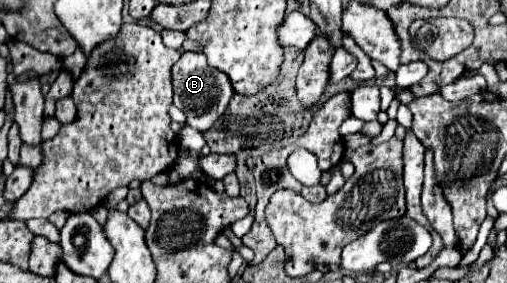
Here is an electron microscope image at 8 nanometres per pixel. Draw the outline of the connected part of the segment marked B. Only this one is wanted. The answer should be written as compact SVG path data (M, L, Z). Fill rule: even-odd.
M182 52L176 66L172 66L172 86L174 86L174 106L178 106L186 114L188 118L186 124L200 132L208 130L220 118L220 114L228 106L228 100L234 94L230 78L224 72L208 66L204 54L200 52Z

